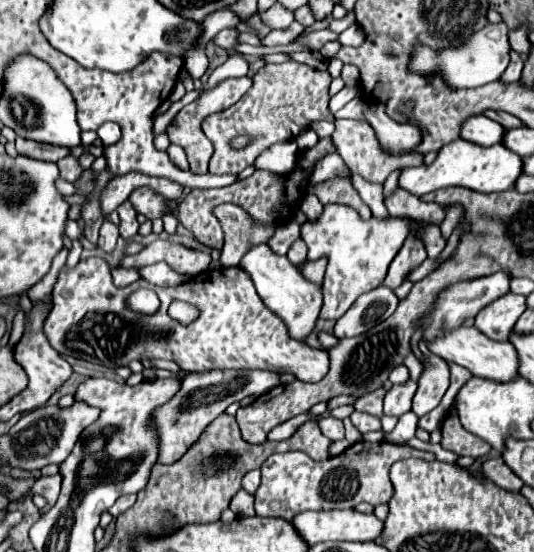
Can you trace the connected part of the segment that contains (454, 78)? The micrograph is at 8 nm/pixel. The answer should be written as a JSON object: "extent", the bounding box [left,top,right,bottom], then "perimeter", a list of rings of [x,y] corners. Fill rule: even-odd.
{"extent":[411,22,511,88],"perimeter":[[[499,22],[499,24],[487,24],[481,32],[475,32],[465,44],[457,48],[445,48],[441,52],[435,52],[427,46],[415,46],[411,68],[421,76],[439,72],[443,80],[453,88],[477,88],[477,86],[489,84],[493,80],[499,80],[509,64],[511,46],[507,42],[507,34],[509,34],[507,24]]]}

